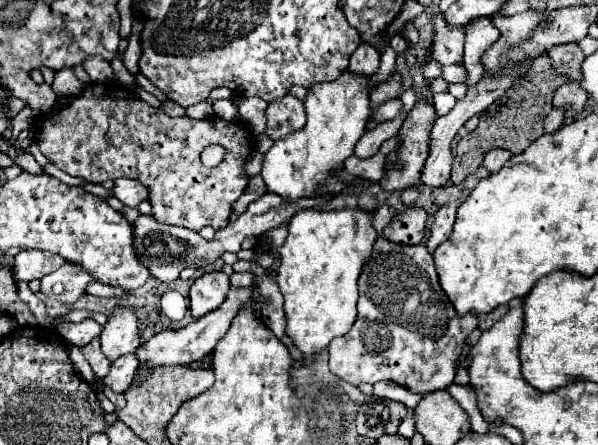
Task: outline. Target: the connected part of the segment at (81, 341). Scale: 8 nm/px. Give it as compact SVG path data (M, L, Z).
M86 318L82 320L80 324L72 324L72 322L64 322L60 328L58 328L58 334L60 338L66 342L66 344L72 344L72 346L78 346L78 348L84 348L92 338L100 336L102 332L102 326L92 320L92 318Z

